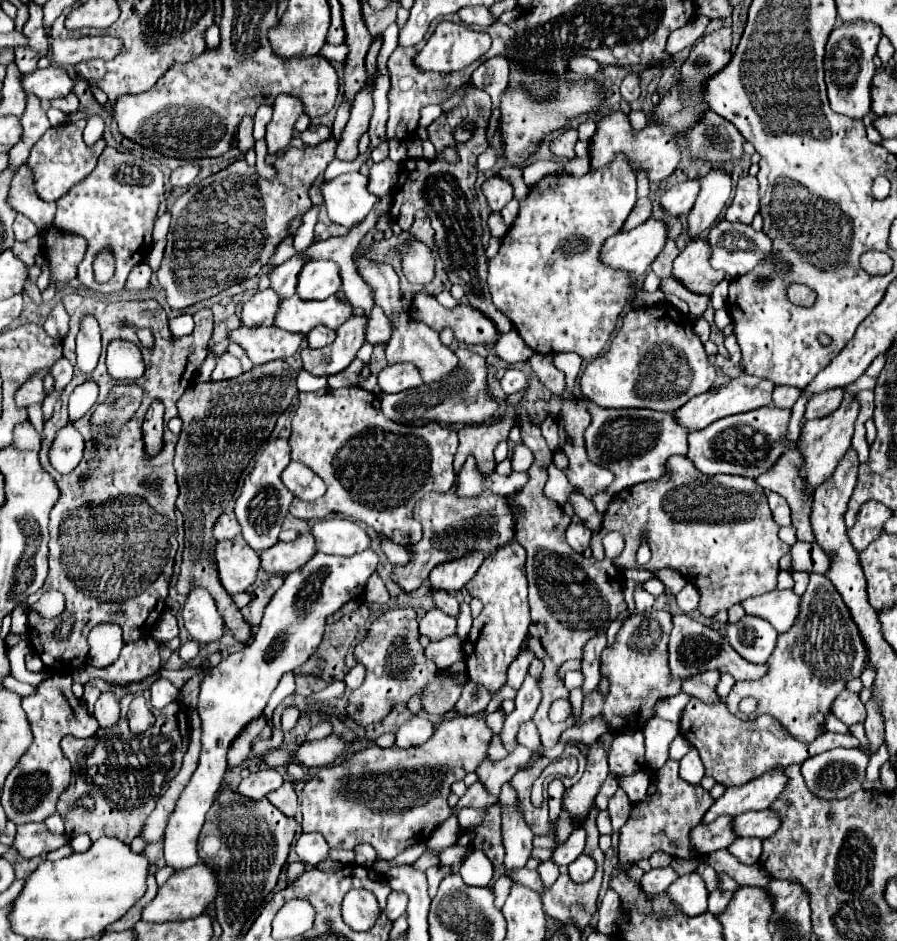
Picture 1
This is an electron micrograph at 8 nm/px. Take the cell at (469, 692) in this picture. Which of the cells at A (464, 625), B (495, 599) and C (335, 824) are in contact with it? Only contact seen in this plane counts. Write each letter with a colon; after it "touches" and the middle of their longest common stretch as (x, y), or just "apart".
A: apart
B: touches (482, 684)
C: touches (467, 715)

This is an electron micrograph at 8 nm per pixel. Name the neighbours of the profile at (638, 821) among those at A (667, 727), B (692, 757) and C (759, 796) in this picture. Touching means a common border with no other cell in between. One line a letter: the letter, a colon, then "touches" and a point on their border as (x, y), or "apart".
A: touches (662, 765)
B: touches (683, 779)
C: touches (705, 812)

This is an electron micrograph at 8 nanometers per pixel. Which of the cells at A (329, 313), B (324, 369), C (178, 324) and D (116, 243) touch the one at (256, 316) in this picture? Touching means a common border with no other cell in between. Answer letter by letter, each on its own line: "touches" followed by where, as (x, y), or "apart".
A: touches (276, 311)
B: apart
C: apart
D: apart

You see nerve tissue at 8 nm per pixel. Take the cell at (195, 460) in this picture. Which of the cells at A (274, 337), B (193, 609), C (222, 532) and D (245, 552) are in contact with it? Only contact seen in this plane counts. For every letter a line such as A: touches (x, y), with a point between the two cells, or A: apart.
A: touches (269, 361)
B: touches (213, 600)
C: touches (214, 524)
D: touches (217, 571)

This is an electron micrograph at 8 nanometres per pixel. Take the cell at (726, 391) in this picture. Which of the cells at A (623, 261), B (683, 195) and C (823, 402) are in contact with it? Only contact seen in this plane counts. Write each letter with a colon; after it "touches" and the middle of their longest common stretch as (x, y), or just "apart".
A: apart
B: apart
C: apart

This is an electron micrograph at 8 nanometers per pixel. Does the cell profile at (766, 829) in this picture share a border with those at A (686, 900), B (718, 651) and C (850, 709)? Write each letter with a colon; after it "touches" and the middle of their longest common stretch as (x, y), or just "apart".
A: apart
B: apart
C: apart

